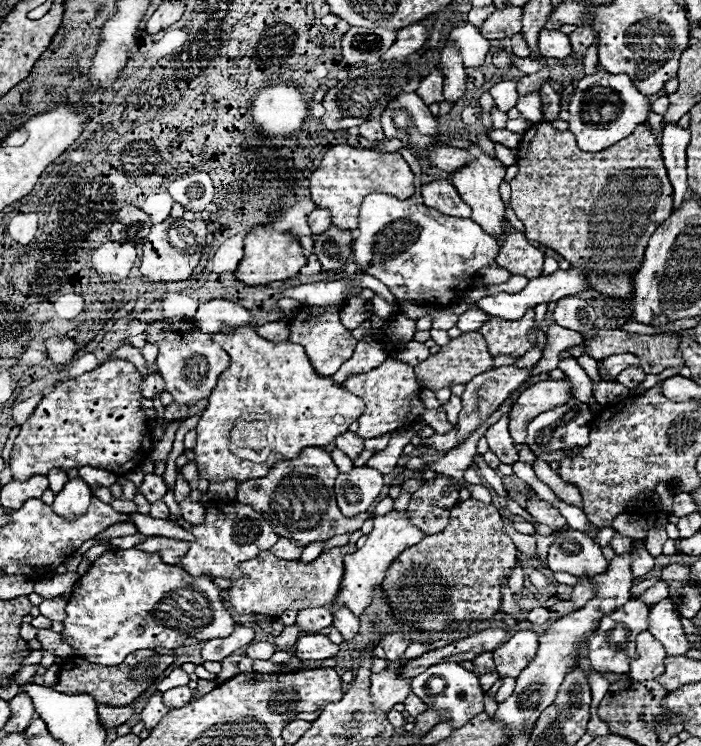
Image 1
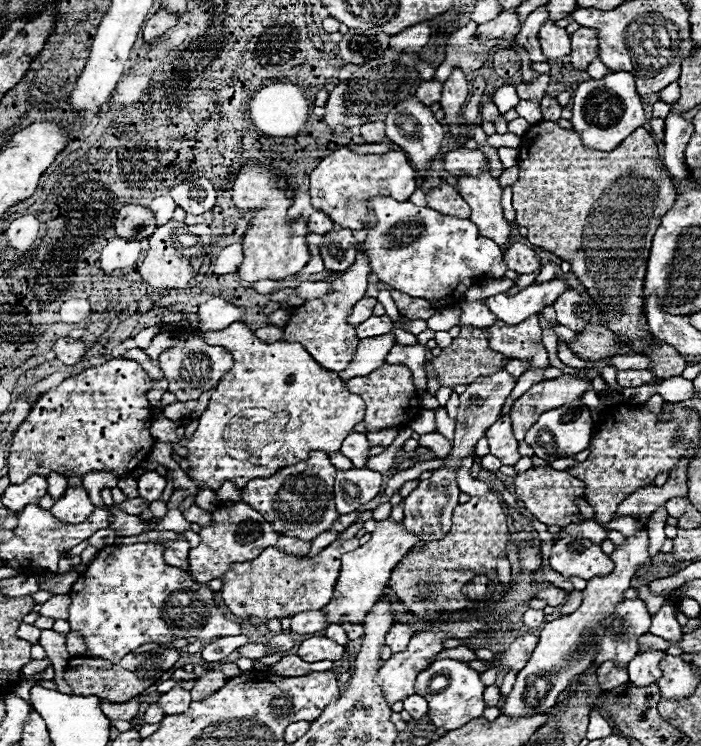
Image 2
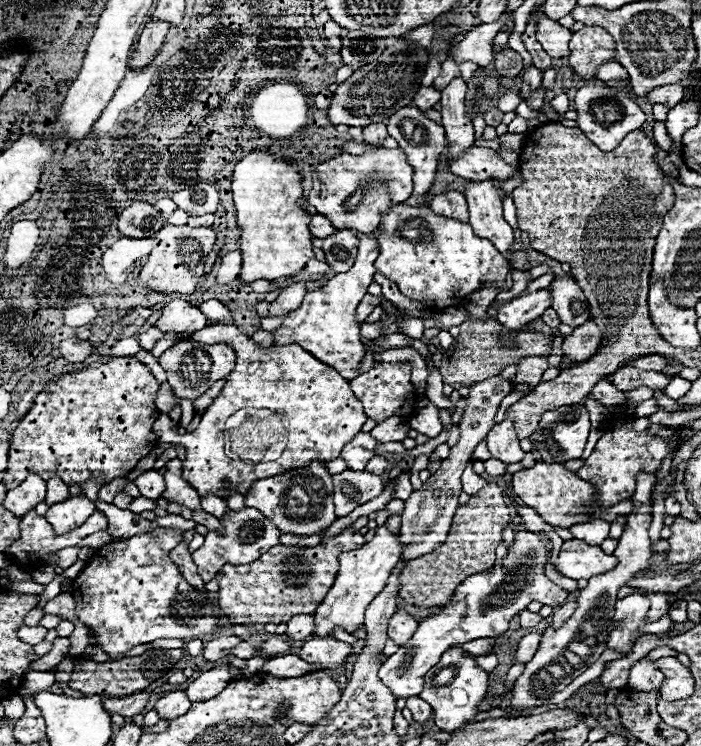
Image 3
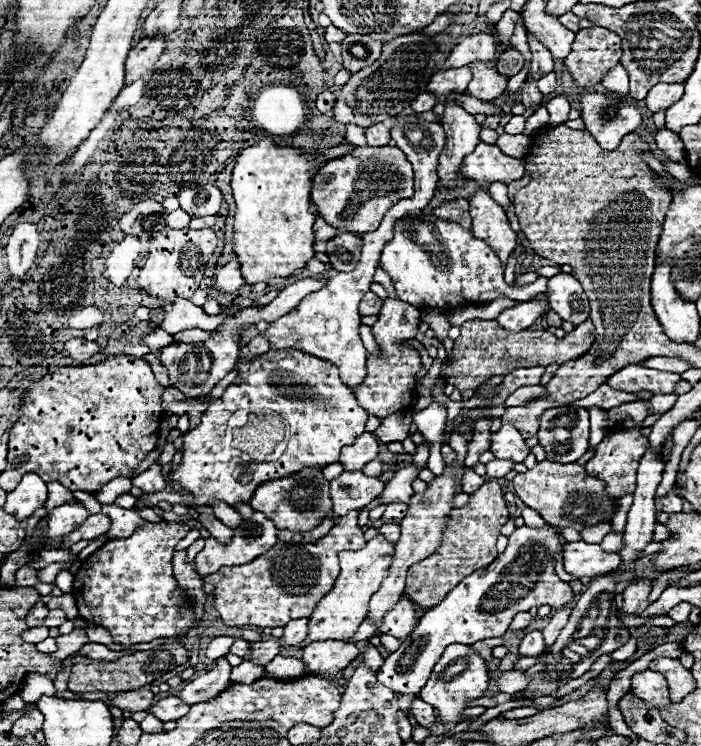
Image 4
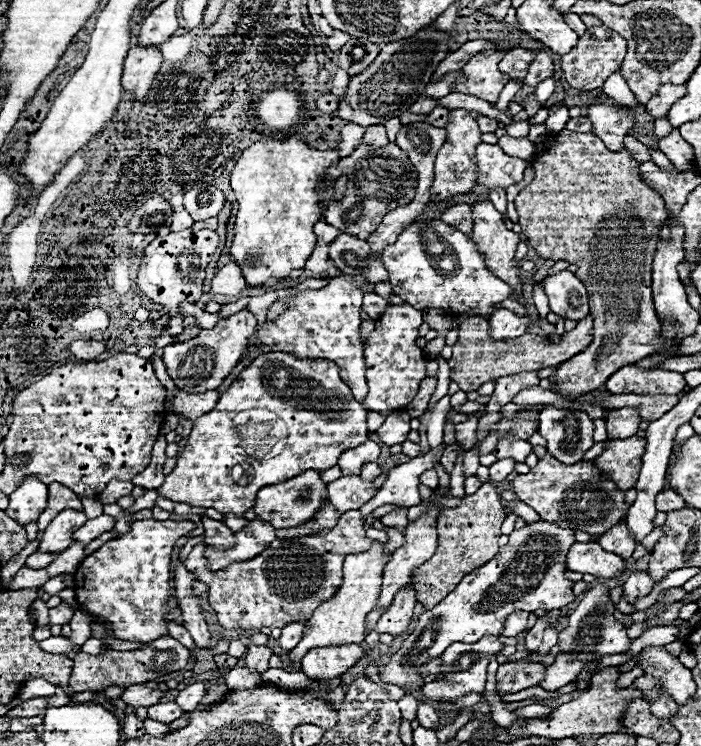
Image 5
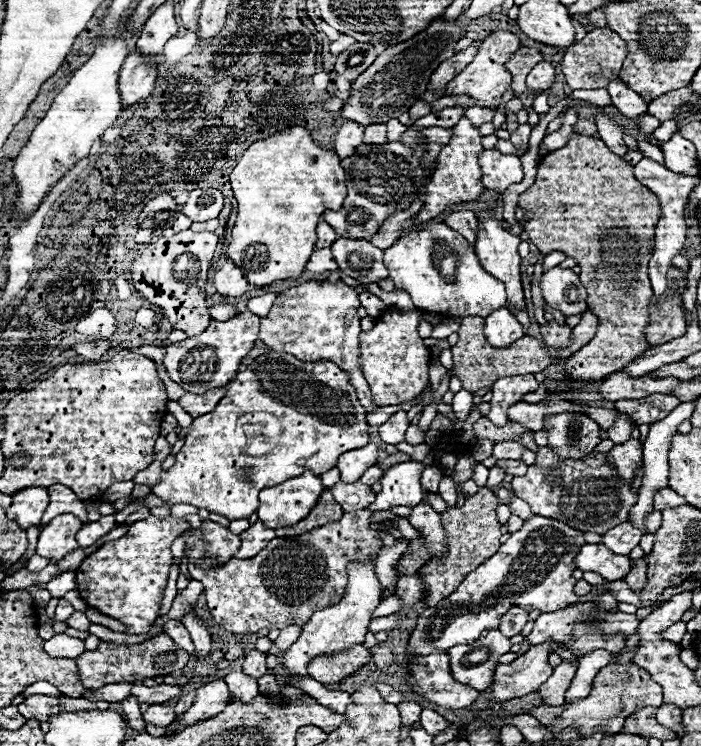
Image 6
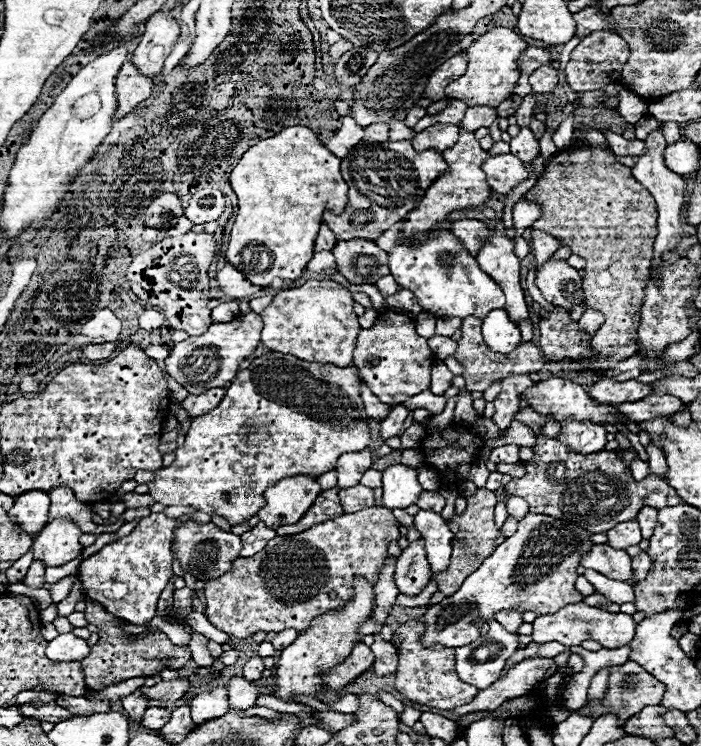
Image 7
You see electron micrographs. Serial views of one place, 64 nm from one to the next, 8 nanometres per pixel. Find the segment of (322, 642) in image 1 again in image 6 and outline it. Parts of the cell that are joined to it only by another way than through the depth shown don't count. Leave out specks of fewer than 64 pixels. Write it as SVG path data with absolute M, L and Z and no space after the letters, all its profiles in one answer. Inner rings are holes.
M356 644L346 652L334 652L330 656L316 656L308 662L308 676L322 684L338 684L346 676L354 674L360 666L364 666L370 660L370 652L362 646Z

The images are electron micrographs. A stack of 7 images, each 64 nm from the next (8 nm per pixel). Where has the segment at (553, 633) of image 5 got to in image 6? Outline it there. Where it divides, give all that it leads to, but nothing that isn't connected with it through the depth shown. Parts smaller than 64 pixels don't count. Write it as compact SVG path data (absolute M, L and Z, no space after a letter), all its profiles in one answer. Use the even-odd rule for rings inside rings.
M546 640L540 646L530 648L528 654L522 654L512 664L500 664L494 674L496 684L492 696L500 702L506 702L536 692L552 672L552 666L548 664L552 644L554 640Z

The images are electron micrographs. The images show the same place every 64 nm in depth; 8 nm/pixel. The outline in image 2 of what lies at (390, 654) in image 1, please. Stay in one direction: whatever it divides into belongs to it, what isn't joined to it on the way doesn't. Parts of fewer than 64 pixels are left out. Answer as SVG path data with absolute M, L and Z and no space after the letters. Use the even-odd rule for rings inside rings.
M394 622L390 632L386 634L386 646L392 650L392 654L398 654L398 652L406 650L406 644L410 642L410 638L412 638L412 626Z

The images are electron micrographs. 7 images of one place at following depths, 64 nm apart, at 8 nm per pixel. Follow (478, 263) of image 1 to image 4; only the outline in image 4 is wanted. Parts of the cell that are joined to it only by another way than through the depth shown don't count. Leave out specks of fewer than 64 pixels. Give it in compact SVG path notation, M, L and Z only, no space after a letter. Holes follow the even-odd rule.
M426 210L394 222L394 238L384 246L378 266L390 274L400 300L416 308L430 306L430 308L456 310L456 308L474 306L478 302L488 304L500 296L508 296L512 300L532 300L534 298L534 282L524 288L514 288L504 282L504 264L484 240L472 236L472 232L462 228L458 222L436 218L434 214L428 214Z

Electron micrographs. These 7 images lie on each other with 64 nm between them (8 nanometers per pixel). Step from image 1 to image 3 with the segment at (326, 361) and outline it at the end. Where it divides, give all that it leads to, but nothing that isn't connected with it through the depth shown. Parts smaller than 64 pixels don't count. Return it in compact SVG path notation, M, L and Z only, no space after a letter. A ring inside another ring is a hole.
M376 232L366 234L360 238L358 258L354 266L346 274L336 274L328 280L322 290L308 292L302 306L286 314L284 324L274 330L274 344L300 344L306 352L310 352L316 360L336 368L342 378L352 380L358 376L356 368L364 356L364 344L360 340L360 324L356 322L356 306L360 304L362 296L366 294L368 284L374 278L374 256L376 256Z

